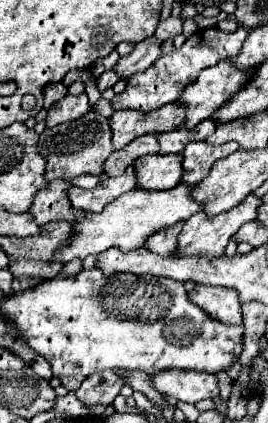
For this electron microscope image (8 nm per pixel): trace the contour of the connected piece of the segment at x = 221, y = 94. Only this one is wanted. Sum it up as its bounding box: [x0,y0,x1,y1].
[180,59,246,129]

